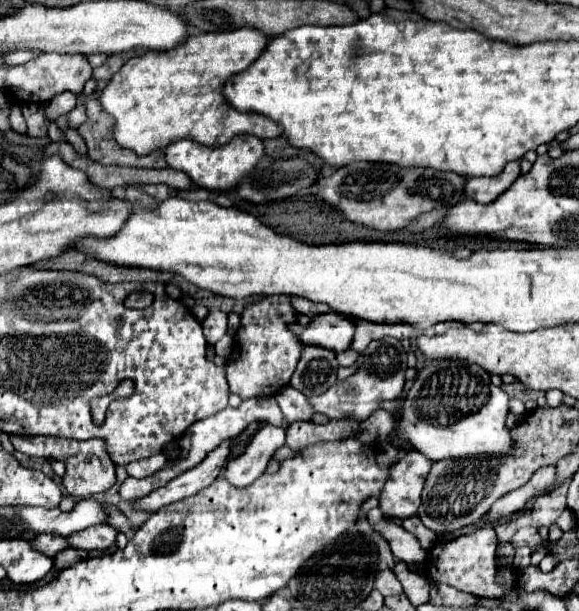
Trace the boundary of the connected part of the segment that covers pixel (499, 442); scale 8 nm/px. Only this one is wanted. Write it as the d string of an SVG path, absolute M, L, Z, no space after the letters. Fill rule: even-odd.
M438 359L426 365L400 411L400 433L396 445L410 441L414 449L432 461L470 455L508 455L514 449L514 439L506 427L508 393L490 381L490 373L478 365L456 359Z

